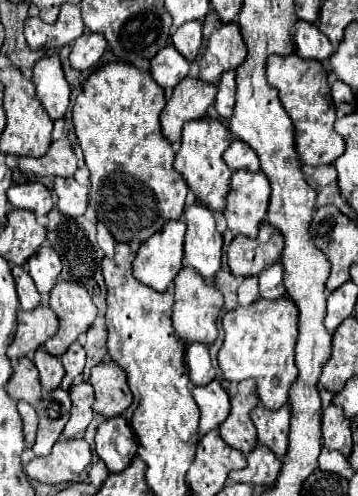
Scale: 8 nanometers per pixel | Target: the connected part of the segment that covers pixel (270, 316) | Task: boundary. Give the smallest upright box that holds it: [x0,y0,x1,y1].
[218,263,298,409]

